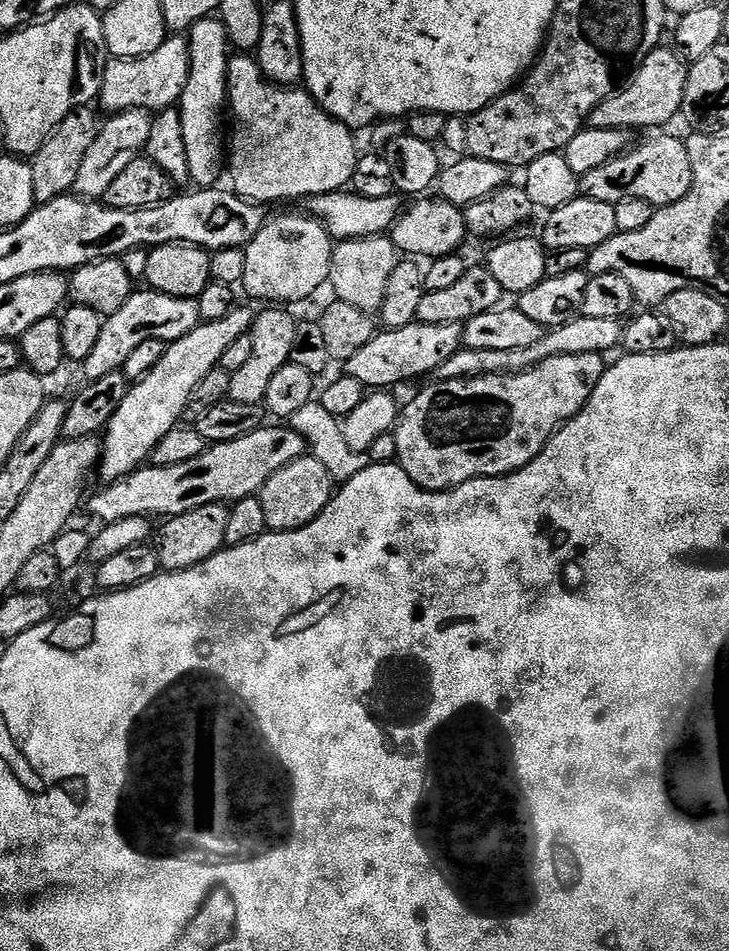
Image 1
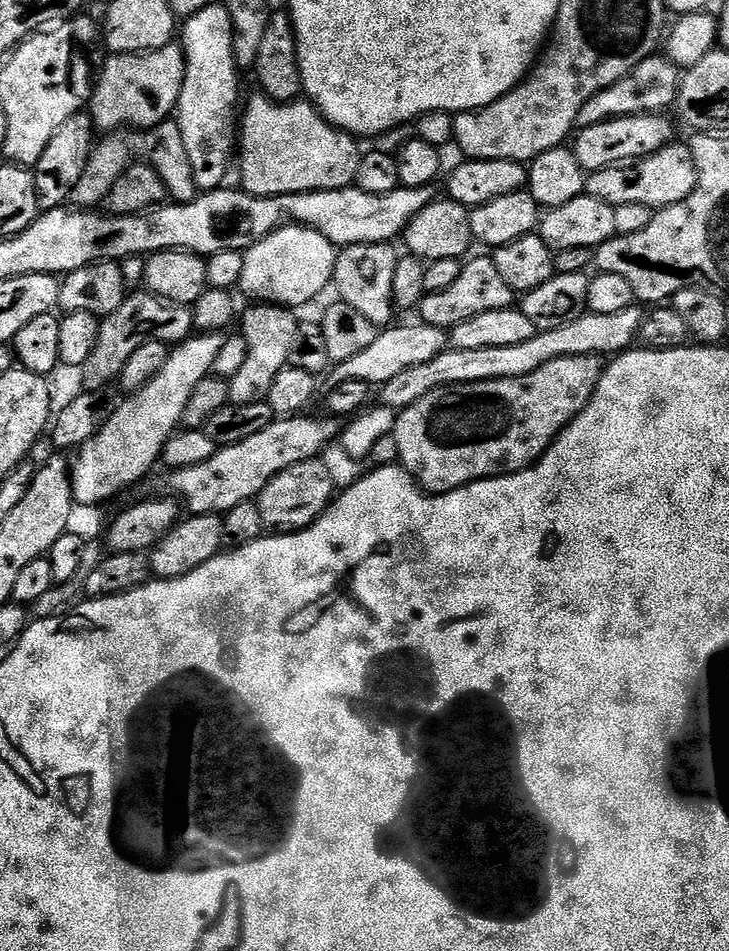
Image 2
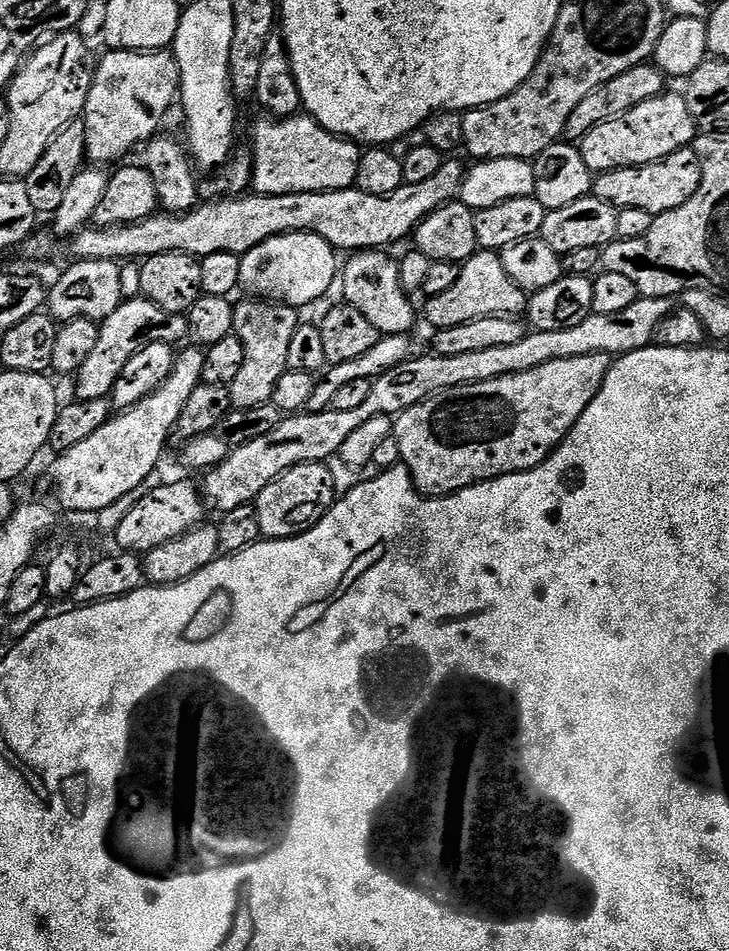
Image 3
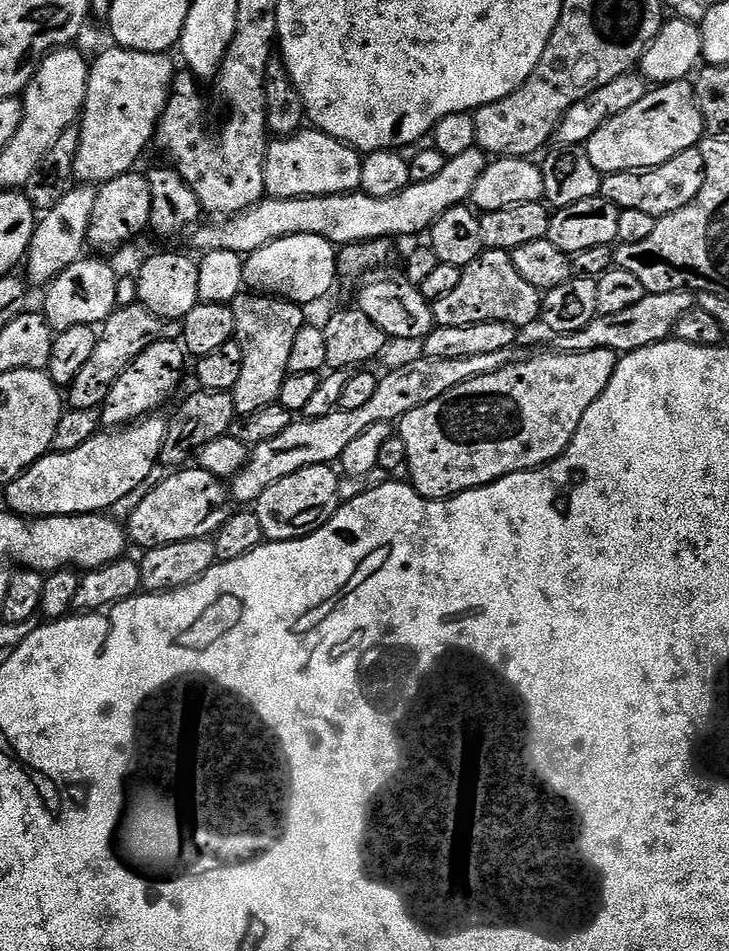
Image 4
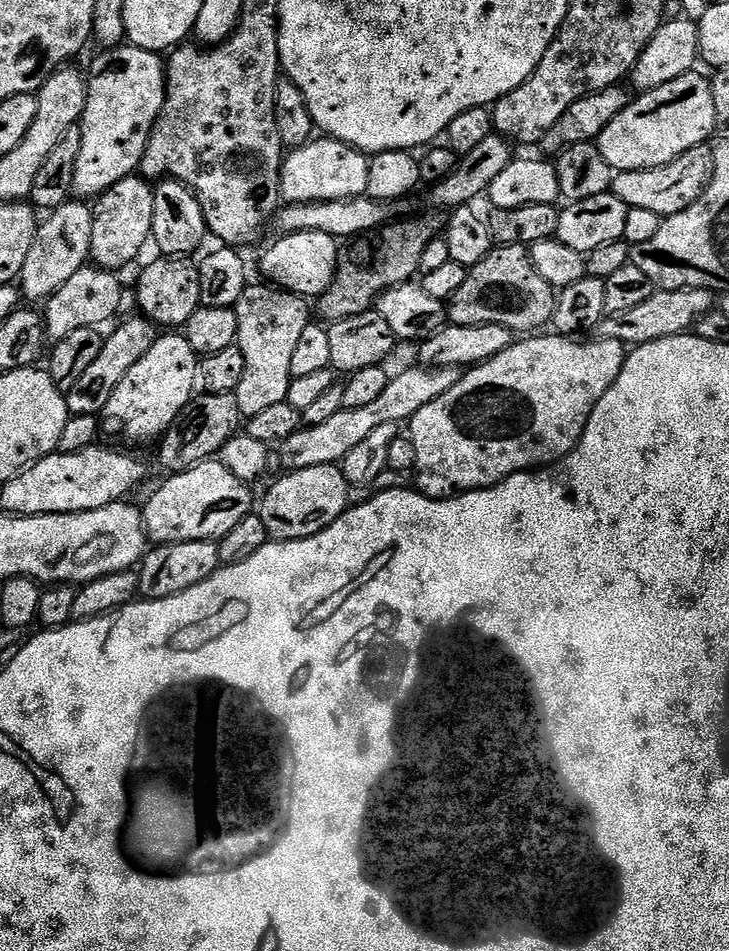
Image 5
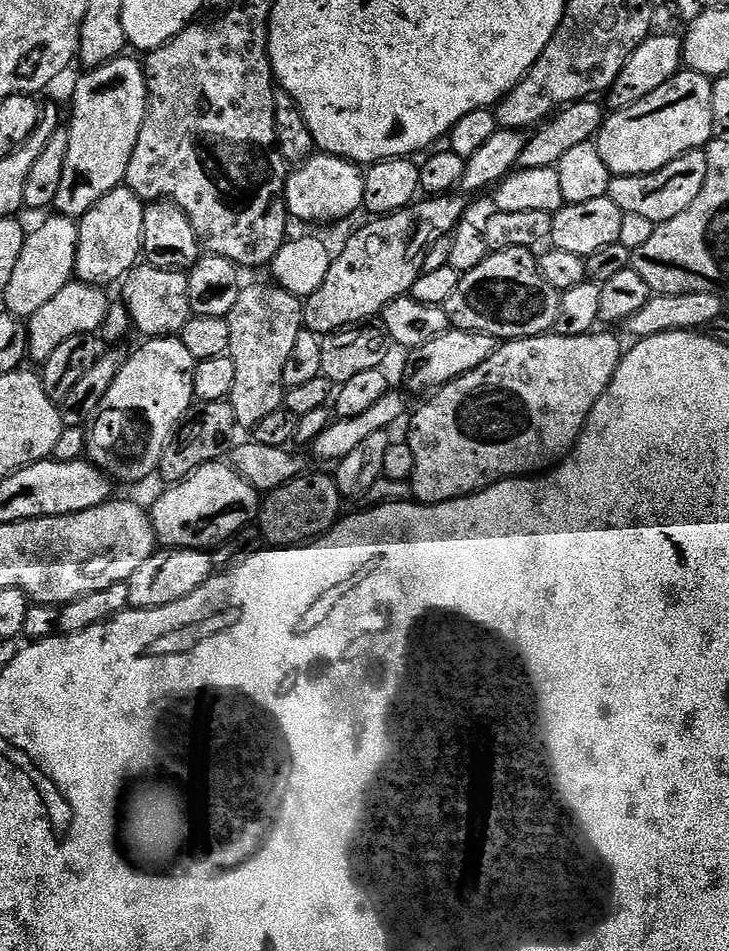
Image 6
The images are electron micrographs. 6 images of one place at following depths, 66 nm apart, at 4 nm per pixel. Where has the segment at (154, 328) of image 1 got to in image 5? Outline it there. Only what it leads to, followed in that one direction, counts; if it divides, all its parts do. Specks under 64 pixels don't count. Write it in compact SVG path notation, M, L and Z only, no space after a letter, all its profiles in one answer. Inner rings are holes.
M136 314L133 320L128 320L125 324L120 324L109 336L103 337L100 353L86 370L67 389L63 397L62 404L69 417L74 416L94 416L99 417L103 413L106 402L110 402L110 394L126 378L130 366L138 362L154 346L158 339L157 325L152 321L144 319L143 315Z

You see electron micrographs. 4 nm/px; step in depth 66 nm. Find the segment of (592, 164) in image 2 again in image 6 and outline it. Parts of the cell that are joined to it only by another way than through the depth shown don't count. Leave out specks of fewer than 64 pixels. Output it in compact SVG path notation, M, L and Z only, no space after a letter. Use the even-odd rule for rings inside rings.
M681 70L674 79L666 82L666 86L658 86L654 94L646 94L642 102L634 102L634 106L613 111L600 127L594 143L602 162L606 162L608 171L613 176L645 176L662 170L688 152L703 149L713 136L712 80L701 72Z

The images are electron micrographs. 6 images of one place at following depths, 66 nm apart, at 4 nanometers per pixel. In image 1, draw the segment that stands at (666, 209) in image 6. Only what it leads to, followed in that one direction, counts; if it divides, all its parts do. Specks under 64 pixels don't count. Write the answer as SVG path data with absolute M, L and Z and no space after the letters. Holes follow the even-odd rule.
M660 136L657 140L638 145L633 152L625 151L579 177L578 192L586 198L594 198L594 202L618 205L630 199L641 199L657 209L686 198L691 185L692 167L687 143L676 136Z

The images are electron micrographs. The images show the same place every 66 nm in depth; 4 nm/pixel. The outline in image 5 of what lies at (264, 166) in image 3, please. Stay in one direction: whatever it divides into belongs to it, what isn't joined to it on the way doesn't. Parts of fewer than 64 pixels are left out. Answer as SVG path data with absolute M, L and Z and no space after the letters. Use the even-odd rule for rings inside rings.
M331 138L304 142L301 148L283 157L278 168L280 196L288 204L322 204L351 200L364 192L368 181L368 160L354 148Z

